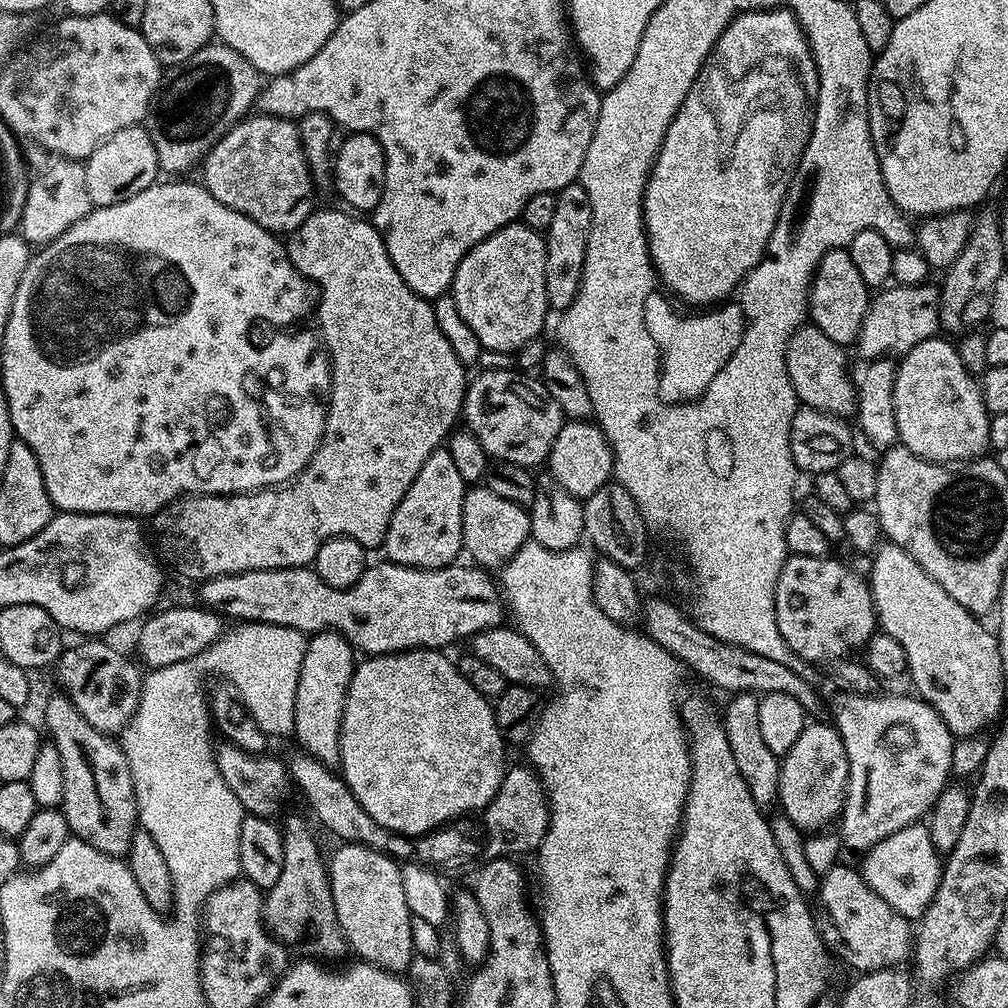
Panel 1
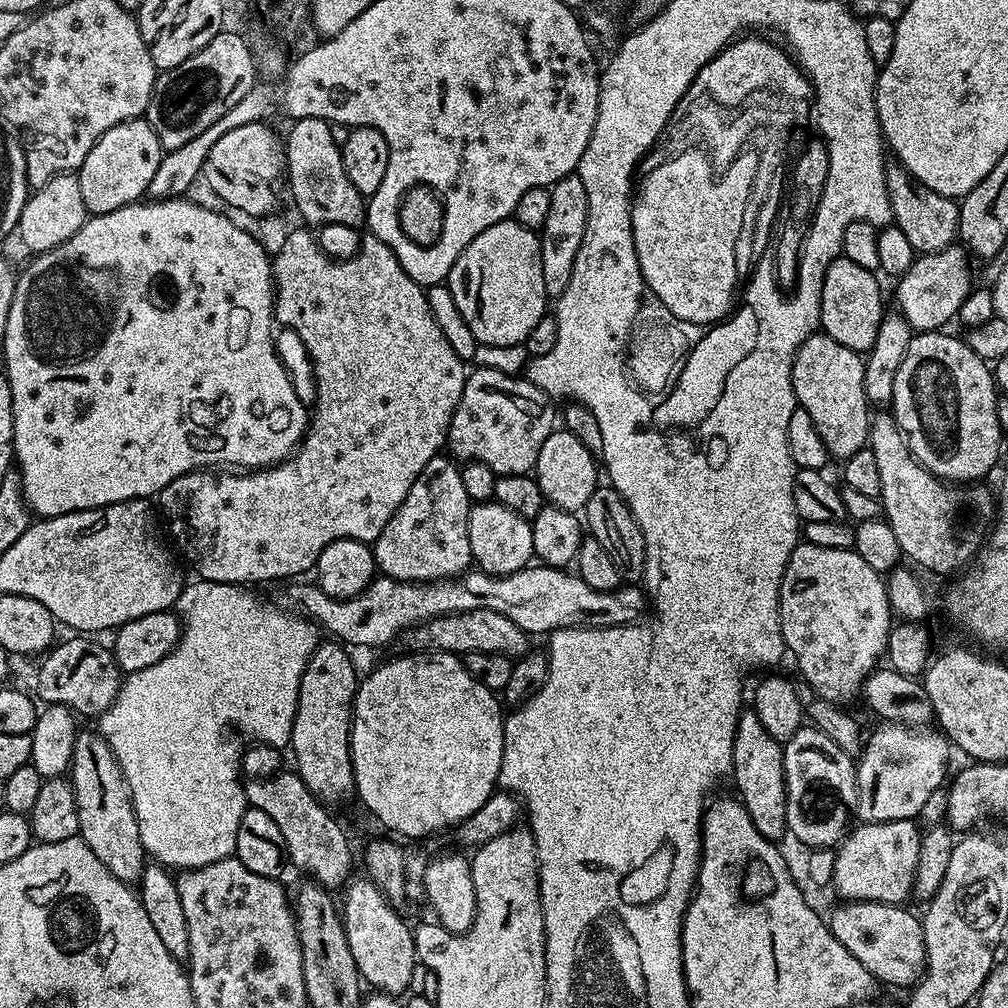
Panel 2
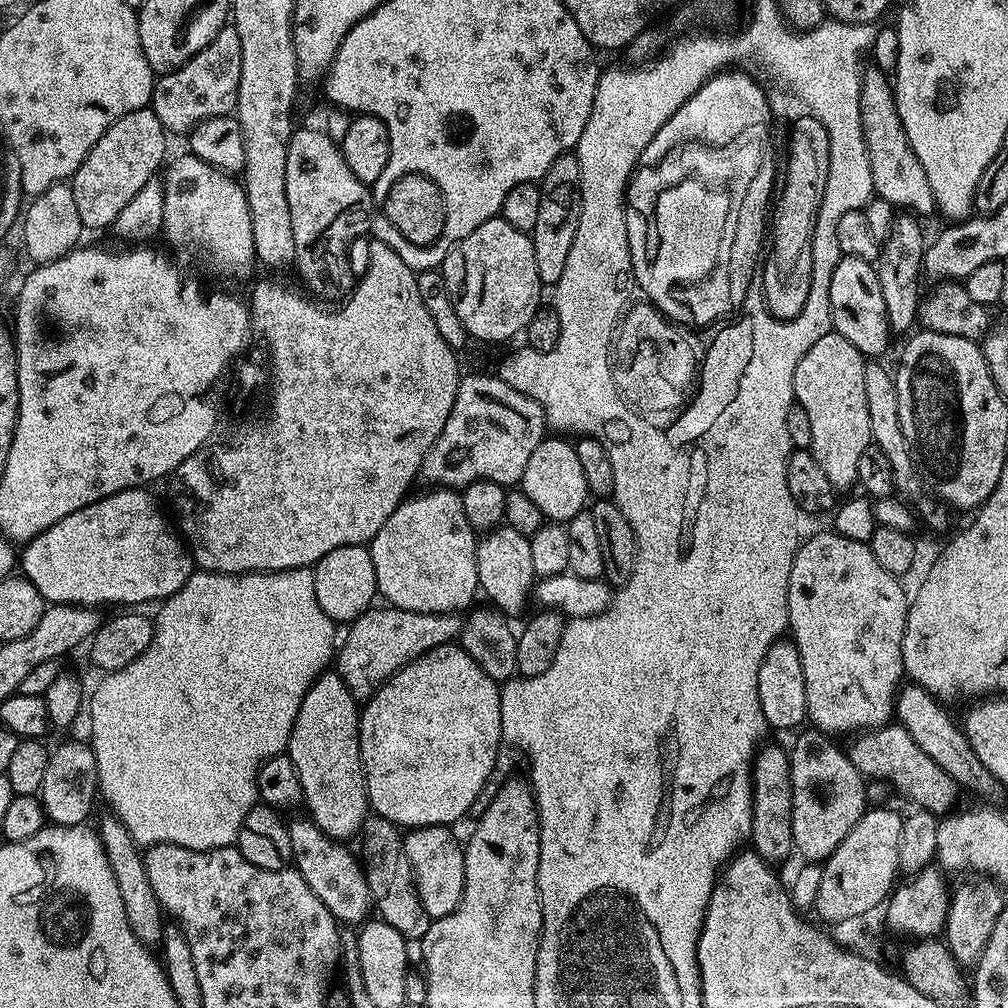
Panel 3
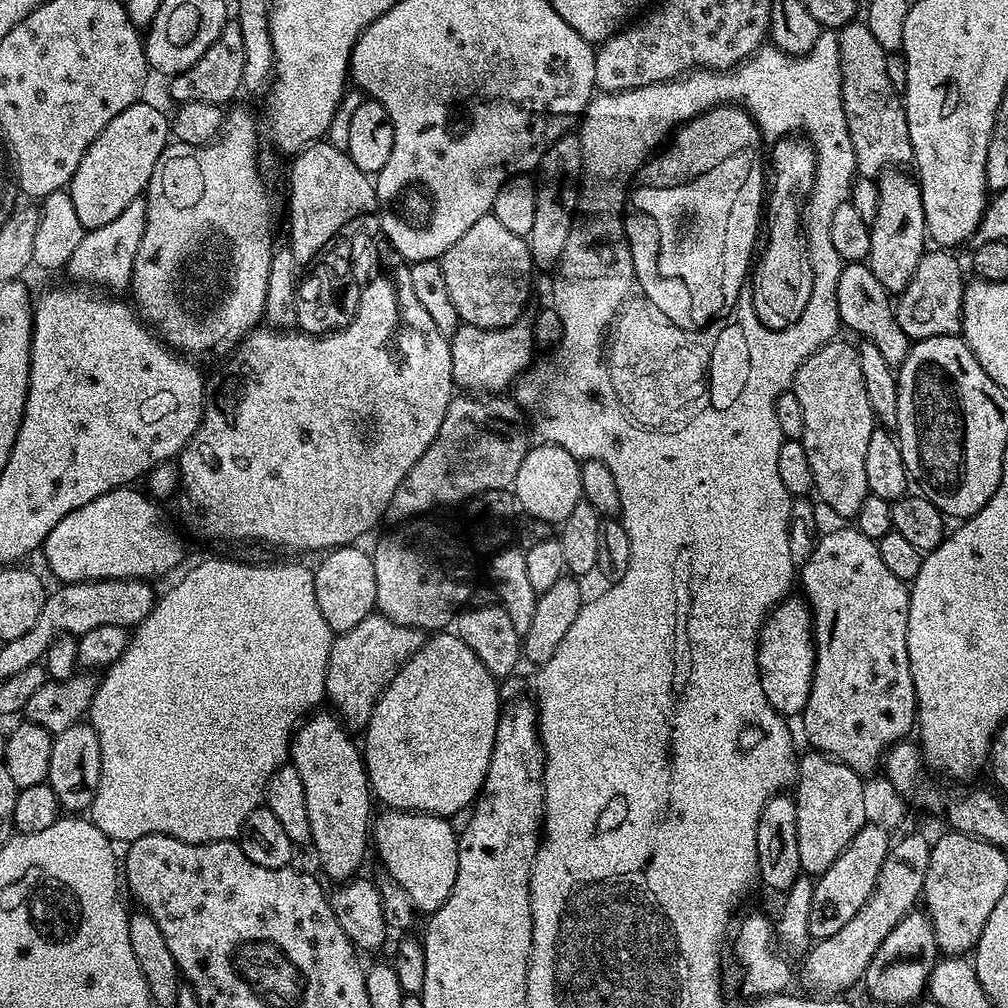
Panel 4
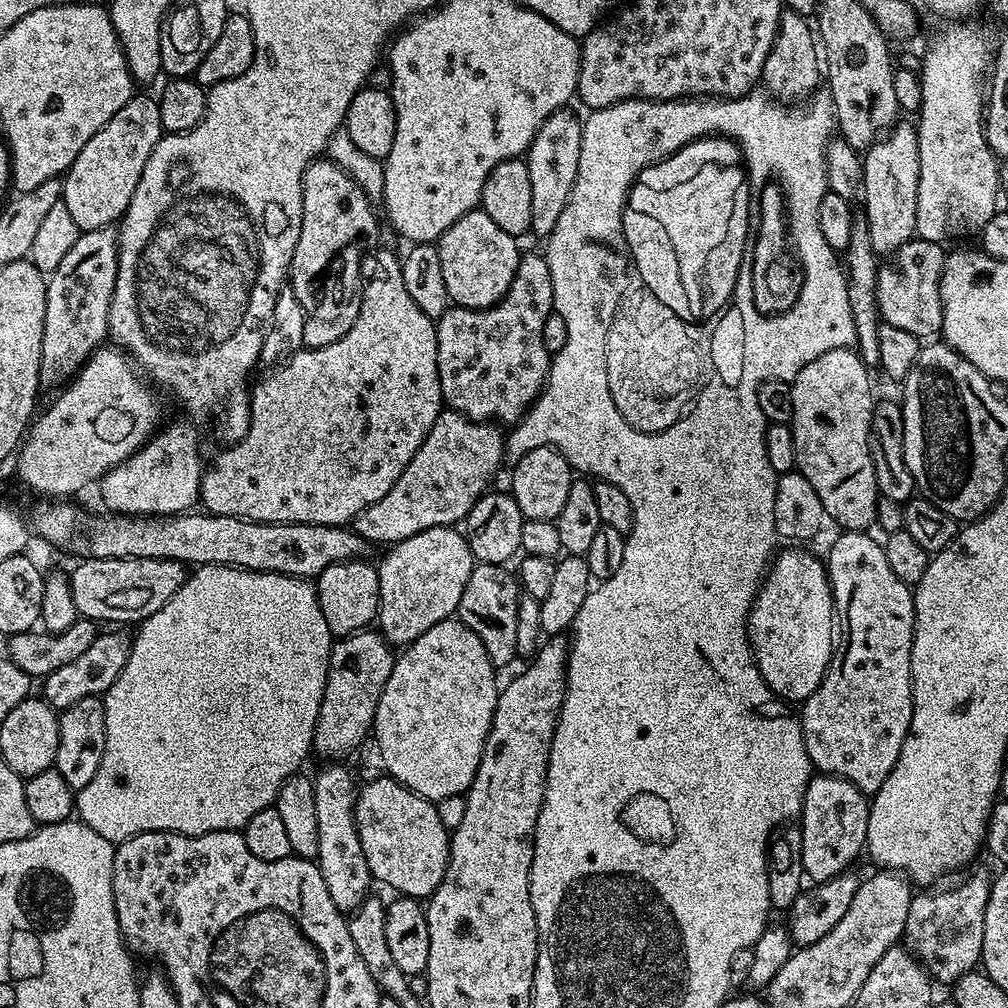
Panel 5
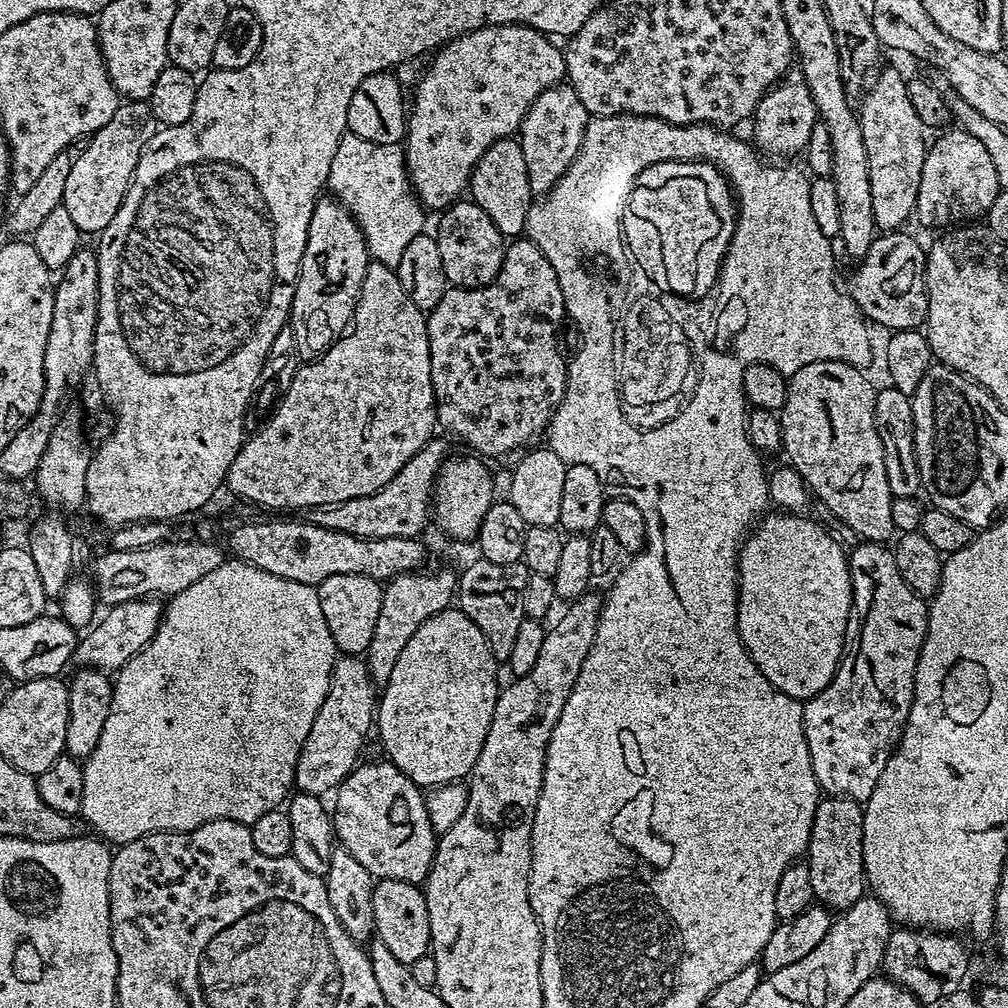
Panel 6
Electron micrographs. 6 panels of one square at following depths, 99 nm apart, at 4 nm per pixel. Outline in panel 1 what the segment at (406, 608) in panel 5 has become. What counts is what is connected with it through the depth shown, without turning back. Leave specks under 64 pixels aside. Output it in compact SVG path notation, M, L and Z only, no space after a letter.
M447 447L436 448L434 454L426 458L422 470L418 470L418 478L414 478L410 490L406 490L402 502L398 502L394 518L390 518L382 545L382 552L388 555L385 557L393 564L405 564L408 568L445 568L453 563L464 546L462 502L465 491L462 474L458 474L458 466L454 466Z

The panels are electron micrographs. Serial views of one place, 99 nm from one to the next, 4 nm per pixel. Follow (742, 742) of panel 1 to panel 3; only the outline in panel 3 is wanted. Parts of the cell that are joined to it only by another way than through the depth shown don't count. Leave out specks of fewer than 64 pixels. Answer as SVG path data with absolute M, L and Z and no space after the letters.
M765 743L763 747L757 751L753 762L752 762L752 835L750 837L751 847L757 852L757 854L762 857L766 863L773 866L780 866L780 863L787 858L788 855L793 855L794 845L792 842L792 783L790 782L790 766L792 761L790 759L789 753L784 752L776 744Z

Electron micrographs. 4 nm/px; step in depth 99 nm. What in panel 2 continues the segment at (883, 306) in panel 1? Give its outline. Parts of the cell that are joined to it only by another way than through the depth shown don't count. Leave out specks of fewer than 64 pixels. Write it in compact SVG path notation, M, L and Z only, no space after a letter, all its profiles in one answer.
M960 246L944 248L940 252L926 252L917 255L910 270L906 270L906 274L895 281L895 307L917 333L943 329L948 326L944 324L959 317L962 302L974 287L968 260L970 261L969 253Z

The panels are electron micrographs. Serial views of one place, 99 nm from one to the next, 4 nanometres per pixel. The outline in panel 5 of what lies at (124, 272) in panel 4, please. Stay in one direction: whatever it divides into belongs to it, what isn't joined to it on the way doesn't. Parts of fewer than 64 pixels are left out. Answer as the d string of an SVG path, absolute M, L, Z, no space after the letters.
M109 226L81 232L78 242L62 258L58 270L54 270L46 280L46 322L42 326L42 354L40 355L40 382L45 389L56 390L72 379L83 368L84 363L95 354L109 339L110 302L114 298L116 279L118 278L118 250L116 238L118 232Z

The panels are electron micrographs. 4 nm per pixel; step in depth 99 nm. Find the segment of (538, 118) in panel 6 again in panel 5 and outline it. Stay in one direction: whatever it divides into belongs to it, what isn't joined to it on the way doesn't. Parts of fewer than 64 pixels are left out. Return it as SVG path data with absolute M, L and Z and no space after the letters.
M561 110L550 114L526 153L526 163L530 170L530 222L533 237L547 238L554 230L570 198L574 178L578 178L578 158L582 150L584 125L579 115L576 117L568 111Z

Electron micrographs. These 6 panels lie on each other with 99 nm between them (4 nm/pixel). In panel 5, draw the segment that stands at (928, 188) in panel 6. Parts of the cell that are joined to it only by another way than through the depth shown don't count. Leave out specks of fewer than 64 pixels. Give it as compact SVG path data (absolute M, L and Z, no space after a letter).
M948 22L922 52L918 73L922 102L914 127L918 138L920 177L916 236L935 244L955 236L979 233L998 211L996 195L1002 192L1001 165L984 136L985 79L990 68L990 44L968 22Z

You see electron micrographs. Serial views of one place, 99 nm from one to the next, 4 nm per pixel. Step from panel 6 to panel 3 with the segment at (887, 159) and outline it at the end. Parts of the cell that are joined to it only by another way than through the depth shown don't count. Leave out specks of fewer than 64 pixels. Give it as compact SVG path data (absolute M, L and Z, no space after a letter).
M897 215L890 234L885 238L880 249L880 259L874 264L878 282L882 286L882 298L886 301L886 318L893 333L896 334L911 333L912 323L914 325L917 323L920 311L922 296L919 280L920 276L922 277L926 239L924 240L924 232L920 229L919 223L921 224L921 221L915 215Z

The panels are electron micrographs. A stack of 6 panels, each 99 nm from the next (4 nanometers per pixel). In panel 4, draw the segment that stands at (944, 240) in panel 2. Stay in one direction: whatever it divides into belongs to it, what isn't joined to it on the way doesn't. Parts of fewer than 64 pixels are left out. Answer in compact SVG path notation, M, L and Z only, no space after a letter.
M851 22L836 37L842 70L842 102L846 110L846 130L854 142L856 170L861 176L879 177L881 172L913 163L910 130L906 126L901 93L886 74L886 51L882 41L870 34L867 23Z

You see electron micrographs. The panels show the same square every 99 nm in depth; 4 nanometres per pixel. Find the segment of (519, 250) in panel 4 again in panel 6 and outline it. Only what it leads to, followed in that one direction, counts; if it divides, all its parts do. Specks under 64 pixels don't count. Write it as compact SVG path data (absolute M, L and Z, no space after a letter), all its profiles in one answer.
M461 198L448 205L439 213L440 225L434 229L434 235L438 242L438 250L442 253L442 266L446 269L446 278L449 285L454 288L481 288L495 278L504 261L504 249L506 237L490 222L490 217L482 206L473 204L471 199Z

